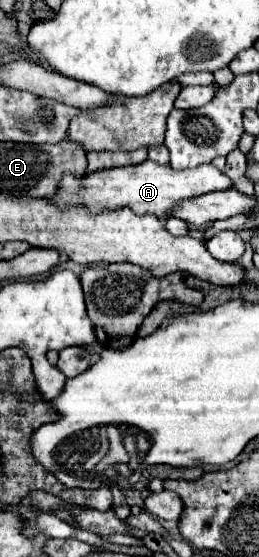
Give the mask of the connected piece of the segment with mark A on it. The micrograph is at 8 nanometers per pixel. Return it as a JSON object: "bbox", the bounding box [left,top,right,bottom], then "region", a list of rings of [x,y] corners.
{"bbox":[51,159,233,219],"region":[[[147,159],[139,165],[117,167],[111,171],[97,171],[95,175],[85,175],[81,179],[71,179],[71,175],[65,175],[59,187],[59,195],[51,197],[51,201],[59,203],[59,207],[81,205],[91,211],[101,211],[103,207],[107,209],[129,207],[137,215],[153,213],[159,219],[165,219],[167,215],[171,215],[173,207],[181,201],[187,201],[205,193],[213,193],[213,191],[231,189],[231,187],[233,187],[233,181],[211,163],[199,165],[195,169],[175,171],[169,165],[159,165]]]}

